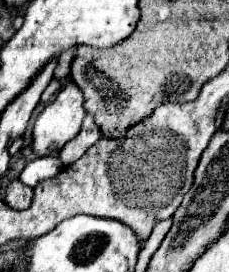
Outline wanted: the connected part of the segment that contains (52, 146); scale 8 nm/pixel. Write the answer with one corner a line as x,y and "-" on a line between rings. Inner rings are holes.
69,81
37,117
33,127
33,151
37,157
57,155
65,143
77,137
85,117
83,93

